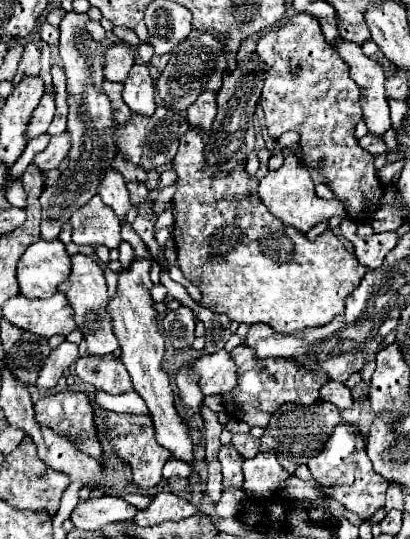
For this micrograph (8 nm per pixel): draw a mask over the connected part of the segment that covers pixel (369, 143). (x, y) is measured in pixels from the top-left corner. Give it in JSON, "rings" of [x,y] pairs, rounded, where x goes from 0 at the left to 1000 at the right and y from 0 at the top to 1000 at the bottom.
{"rings":[[[895,247],[890,254],[880,254],[880,258],[876,258],[876,269],[880,269],[890,280],[910,284],[910,288],[924,288],[924,284],[939,284],[939,280],[944,280],[939,262],[924,258],[920,250],[905,250],[905,247]]]}

